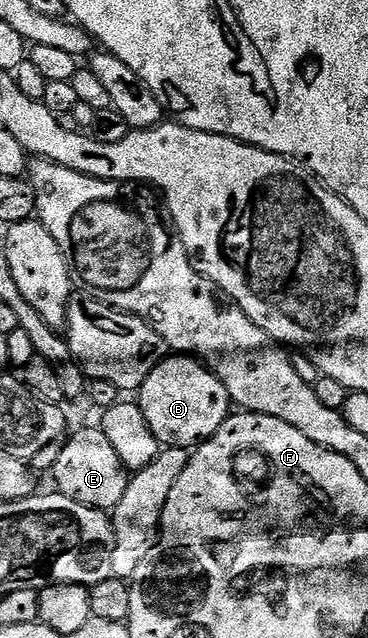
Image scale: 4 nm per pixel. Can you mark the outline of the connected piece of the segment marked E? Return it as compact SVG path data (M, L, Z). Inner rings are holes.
M99 426L83 428L69 436L57 458L57 466L53 469L55 484L59 487L56 488L58 495L73 498L73 502L81 502L85 506L114 510L117 502L121 502L125 495L129 473L121 458L117 458L109 438L105 438Z

